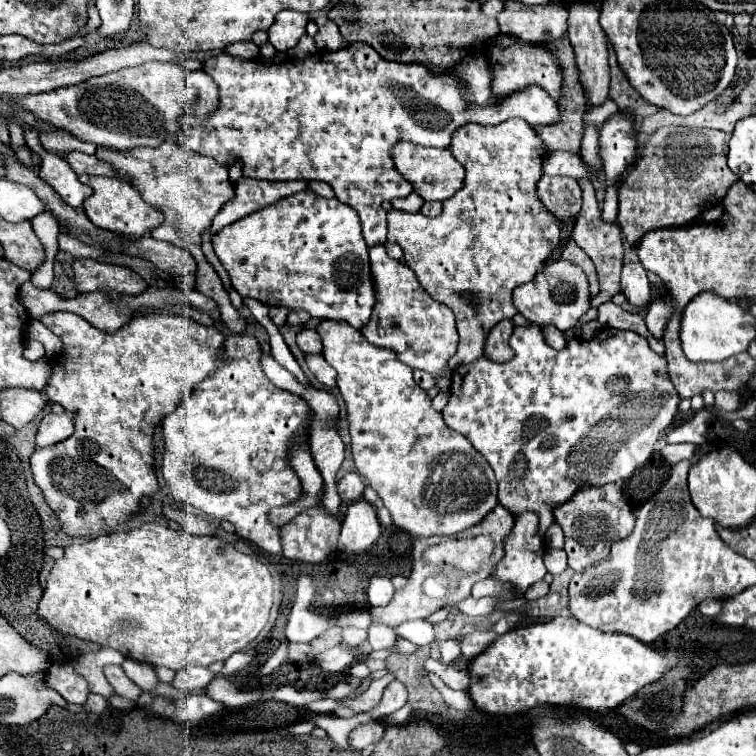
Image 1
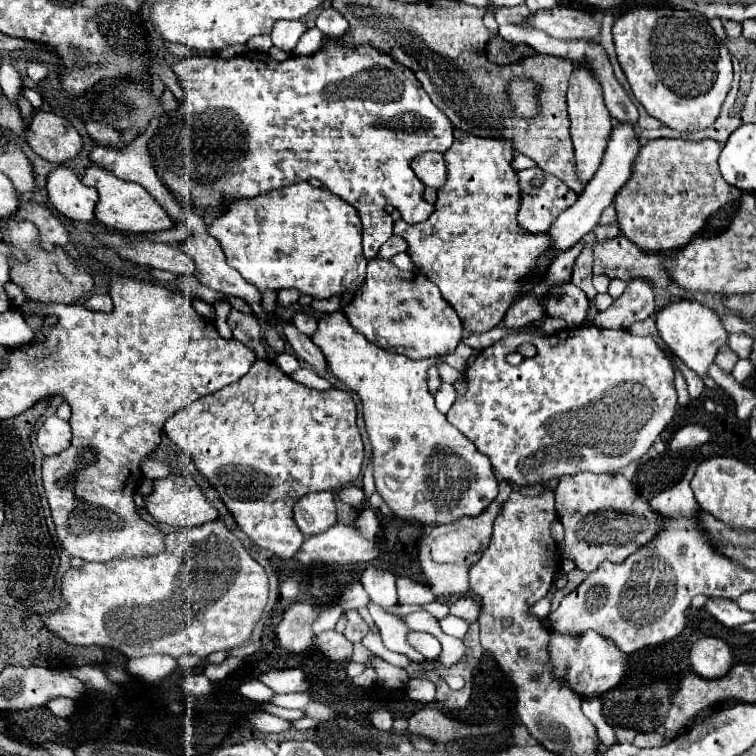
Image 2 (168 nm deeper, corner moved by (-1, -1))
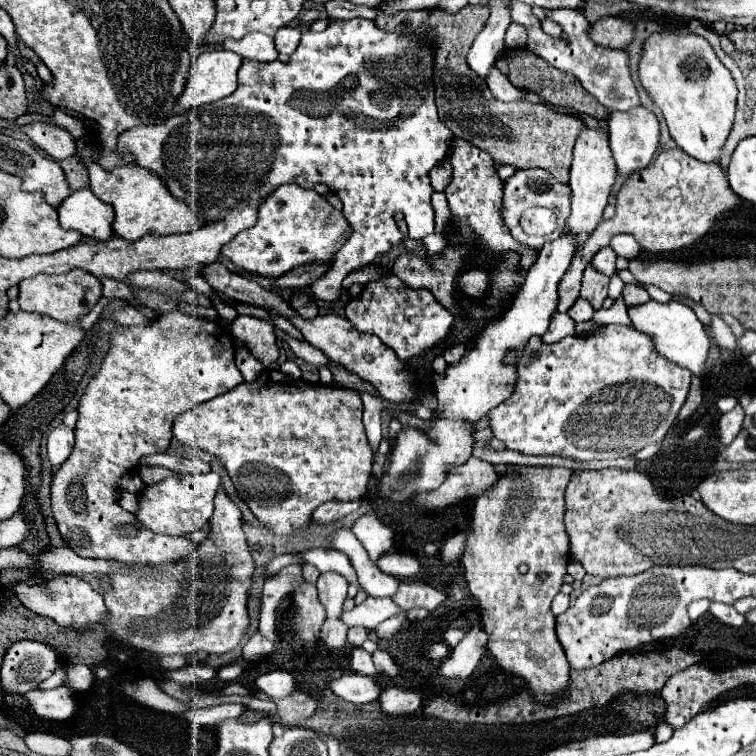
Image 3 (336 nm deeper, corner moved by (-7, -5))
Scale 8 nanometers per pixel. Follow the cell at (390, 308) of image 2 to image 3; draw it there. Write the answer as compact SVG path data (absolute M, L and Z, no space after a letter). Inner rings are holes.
M393 272L363 286L363 292L345 306L349 322L359 332L375 334L385 346L393 348L401 360L411 360L437 346L453 328L455 316L427 292L427 288L407 288Z

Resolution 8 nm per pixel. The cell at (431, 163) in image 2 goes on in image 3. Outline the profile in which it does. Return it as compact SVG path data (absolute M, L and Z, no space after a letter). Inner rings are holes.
M443 160L443 162L437 164L435 168L431 168L429 178L431 178L433 190L443 192L443 190L449 186L449 182L451 182L451 164L449 164L449 160Z

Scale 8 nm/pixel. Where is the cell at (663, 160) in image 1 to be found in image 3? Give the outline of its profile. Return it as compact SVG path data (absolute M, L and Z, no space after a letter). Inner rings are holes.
M681 148L659 152L649 168L643 168L635 172L635 176L627 178L627 182L621 186L617 194L615 216L609 222L599 224L599 228L589 236L587 244L583 244L579 252L575 252L569 270L559 282L557 312L567 312L571 304L579 298L581 276L585 266L591 262L591 258L597 254L599 248L609 244L613 234L627 232L637 240L637 244L643 250L655 254L675 252L695 244L711 230L711 226L719 216L723 216L725 212L733 210L739 204L741 198L735 196L735 192L731 192L731 186L727 184L727 176L719 166L719 162L715 164L699 162L695 158L689 158Z

